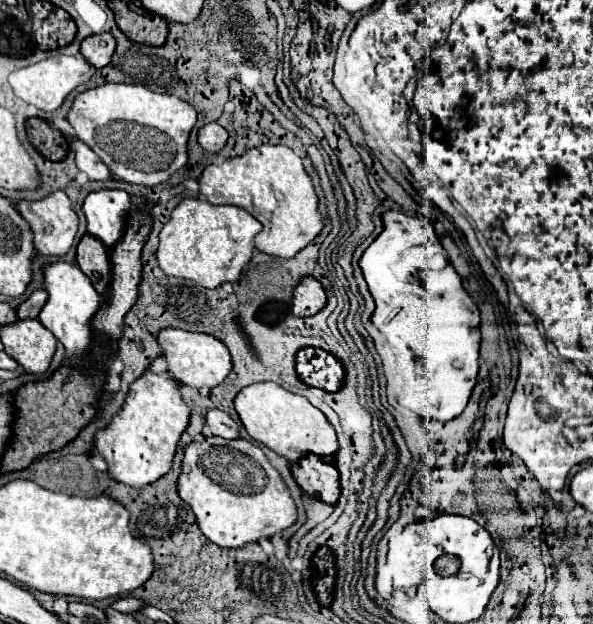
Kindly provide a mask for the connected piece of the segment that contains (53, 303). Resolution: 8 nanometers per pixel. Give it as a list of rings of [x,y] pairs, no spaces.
[[[75,262],[43,264],[43,278],[43,288],[49,294],[49,298],[39,314],[39,320],[65,346],[69,364],[81,366],[85,362],[85,352],[93,346],[91,318],[99,310],[101,294],[93,288],[91,280],[81,272],[81,268]]]

